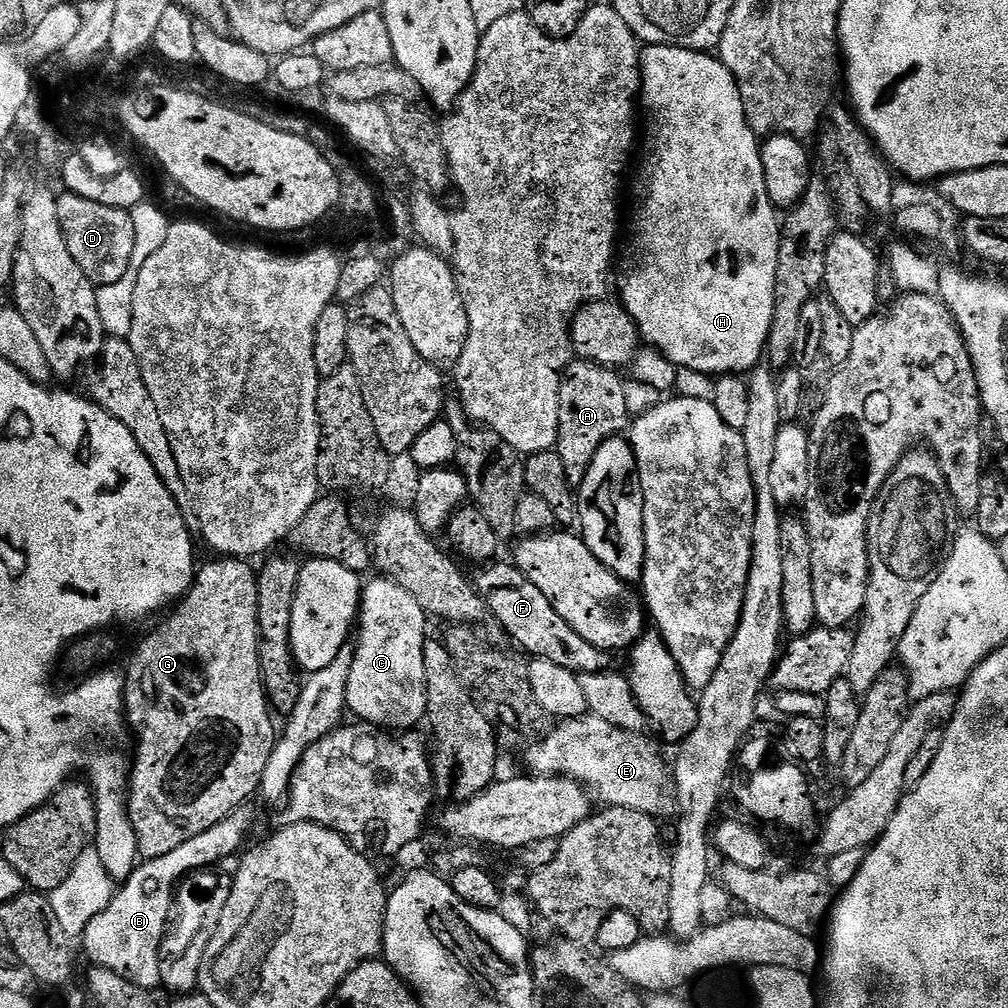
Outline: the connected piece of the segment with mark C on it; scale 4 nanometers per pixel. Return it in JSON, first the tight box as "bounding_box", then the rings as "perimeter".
{"bounding_box":[346,574,430,730],"perimeter":[[[383,574],[377,577],[369,584],[367,581],[360,593],[354,662],[346,682],[347,711],[351,715],[353,712],[357,721],[374,724],[377,728],[410,730],[428,714],[424,642],[430,636],[430,617],[406,586]]]}

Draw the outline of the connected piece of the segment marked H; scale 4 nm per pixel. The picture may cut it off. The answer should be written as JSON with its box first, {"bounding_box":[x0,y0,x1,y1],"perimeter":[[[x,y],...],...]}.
{"bounding_box":[622,44,782,374],"perimeter":[[[650,44],[640,54],[639,103],[643,111],[644,108],[648,111],[652,121],[648,124],[648,157],[640,164],[640,181],[636,184],[636,221],[632,224],[632,240],[636,243],[636,249],[632,252],[632,269],[624,280],[622,303],[636,321],[641,337],[670,363],[675,364],[677,369],[689,368],[707,374],[751,373],[765,359],[776,322],[776,275],[782,220],[778,209],[770,202],[770,194],[766,192],[766,178],[760,157],[761,141],[748,124],[736,79],[721,60],[708,52],[695,52],[673,44]]]}

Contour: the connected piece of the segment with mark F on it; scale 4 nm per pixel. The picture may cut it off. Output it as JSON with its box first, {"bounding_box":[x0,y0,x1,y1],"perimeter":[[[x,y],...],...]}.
{"bounding_box":[474,562,613,674],"perimeter":[[[492,562],[481,567],[484,569],[474,576],[474,583],[486,602],[491,619],[496,619],[525,648],[523,651],[529,657],[555,662],[577,674],[607,672],[613,667],[613,653],[586,642],[586,638],[582,638],[582,634],[578,634],[578,630],[574,630],[558,610],[554,610],[550,598],[546,598],[546,594],[542,594],[542,590],[538,590],[538,586],[534,586],[534,582],[530,582],[515,563],[500,563]]]}

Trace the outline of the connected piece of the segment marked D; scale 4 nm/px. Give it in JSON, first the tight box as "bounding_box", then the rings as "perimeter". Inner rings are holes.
{"bounding_box":[56,190,134,286],"perimeter":[[[67,190],[57,195],[56,205],[70,254],[74,254],[74,262],[82,266],[86,278],[97,286],[118,282],[118,278],[130,270],[130,258],[134,258],[134,222],[131,211],[106,206]]]}

